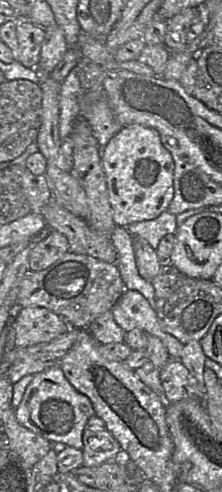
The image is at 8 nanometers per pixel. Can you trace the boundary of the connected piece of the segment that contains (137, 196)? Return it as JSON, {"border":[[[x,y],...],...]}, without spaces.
{"border":[[[140,124],[123,127],[106,144],[101,155],[105,173],[110,205],[113,209],[113,220],[117,227],[126,227],[131,223],[156,219],[167,211],[174,196],[174,160],[171,153],[161,142],[159,133]]]}

